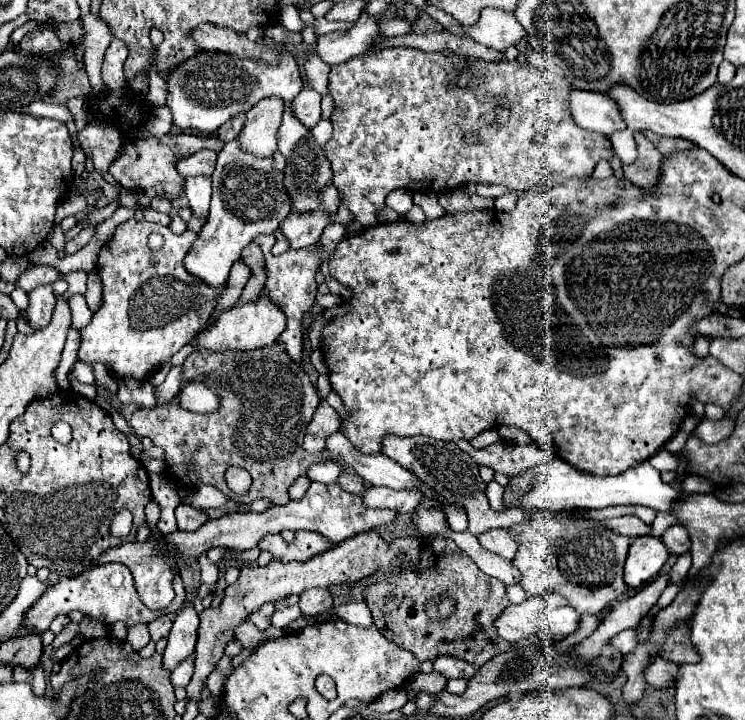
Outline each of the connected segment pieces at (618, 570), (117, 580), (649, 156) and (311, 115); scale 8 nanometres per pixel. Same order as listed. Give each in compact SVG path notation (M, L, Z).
M539 511L531 523L511 527L517 533L519 549L513 557L513 565L521 573L519 585L527 595L541 595L545 591L563 591L563 597L579 613L601 613L609 603L617 601L627 585L623 581L623 563L631 537L617 535L605 529L599 521L559 523L551 519L551 513Z
M107 563L107 565L97 565L79 577L59 579L55 583L55 587L51 585L29 607L29 611L21 619L21 625L31 629L33 633L43 633L49 629L51 621L57 615L61 615L61 613L69 615L71 611L81 611L83 615L91 615L93 619L97 619L105 625L113 625L115 621L123 621L127 627L131 627L137 623L151 623L151 619L155 619L159 615L177 615L183 609L183 603L185 603L185 589L183 589L181 577L175 577L175 599L173 599L173 603L169 607L165 607L163 611L151 611L141 603L141 599L135 591L131 571L127 567L123 567L121 563Z
M635 133L635 141L637 141L639 155L637 155L635 163L623 165L623 175L625 175L625 179L631 179L635 185L653 187L659 177L659 163L663 159L663 155L641 133Z
M303 89L293 103L295 115L299 117L299 121L313 129L319 121L321 121L321 95L313 89Z

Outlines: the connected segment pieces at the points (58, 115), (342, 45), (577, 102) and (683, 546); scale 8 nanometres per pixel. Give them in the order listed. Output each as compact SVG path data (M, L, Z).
M35 101L23 109L19 109L23 115L35 115L35 117L49 117L57 121L73 121L73 115L69 113L67 107L51 103L51 101Z
M361 15L351 31L335 31L317 39L317 55L331 67L347 63L371 51L381 39L379 25L373 17Z
M571 89L567 103L573 121L583 129L603 135L611 135L613 131L625 129L615 101L611 101L603 93Z
M669 527L663 535L661 541L665 543L665 547L675 553L675 555L683 555L689 551L691 547L691 539L687 539L687 531L683 531L683 527Z

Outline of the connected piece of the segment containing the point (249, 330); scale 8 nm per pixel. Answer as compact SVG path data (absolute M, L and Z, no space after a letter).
M261 289L259 297L251 303L235 303L231 309L219 315L215 325L209 331L203 331L195 339L195 349L207 349L207 351L217 351L217 349L257 349L265 347L277 341L277 337L285 329L285 315L281 307L275 305L275 301L267 299L265 289Z

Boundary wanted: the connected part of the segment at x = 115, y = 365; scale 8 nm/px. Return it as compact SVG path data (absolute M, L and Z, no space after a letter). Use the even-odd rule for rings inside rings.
M129 219L121 225L117 225L113 239L103 245L99 253L99 263L97 263L97 273L103 283L103 301L99 311L93 313L91 323L83 329L81 333L81 347L79 347L79 359L93 365L93 363L103 363L109 371L113 371L121 379L137 379L145 381L145 377L159 365L167 363L187 341L195 337L199 329L205 327L219 291L211 291L211 287L199 283L193 275L189 275L183 267L183 257L191 249L193 241L197 239L197 233L185 231L183 235L173 235L169 227L163 227L159 223L149 223L149 221L135 221ZM149 233L161 233L165 243L159 251L153 251L147 247L147 237ZM151 257L155 257L159 263L157 267L151 267Z

